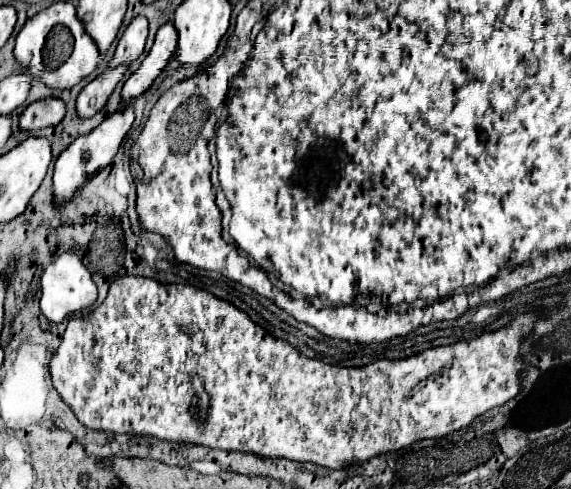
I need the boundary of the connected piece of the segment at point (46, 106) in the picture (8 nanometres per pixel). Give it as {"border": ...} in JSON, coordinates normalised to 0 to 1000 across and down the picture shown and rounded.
{"border":[[[96,198],[61,207],[37,231],[33,260],[47,264],[47,268],[61,268],[61,264],[100,256],[110,243],[114,223],[117,223],[114,211],[107,202],[96,202]]]}

